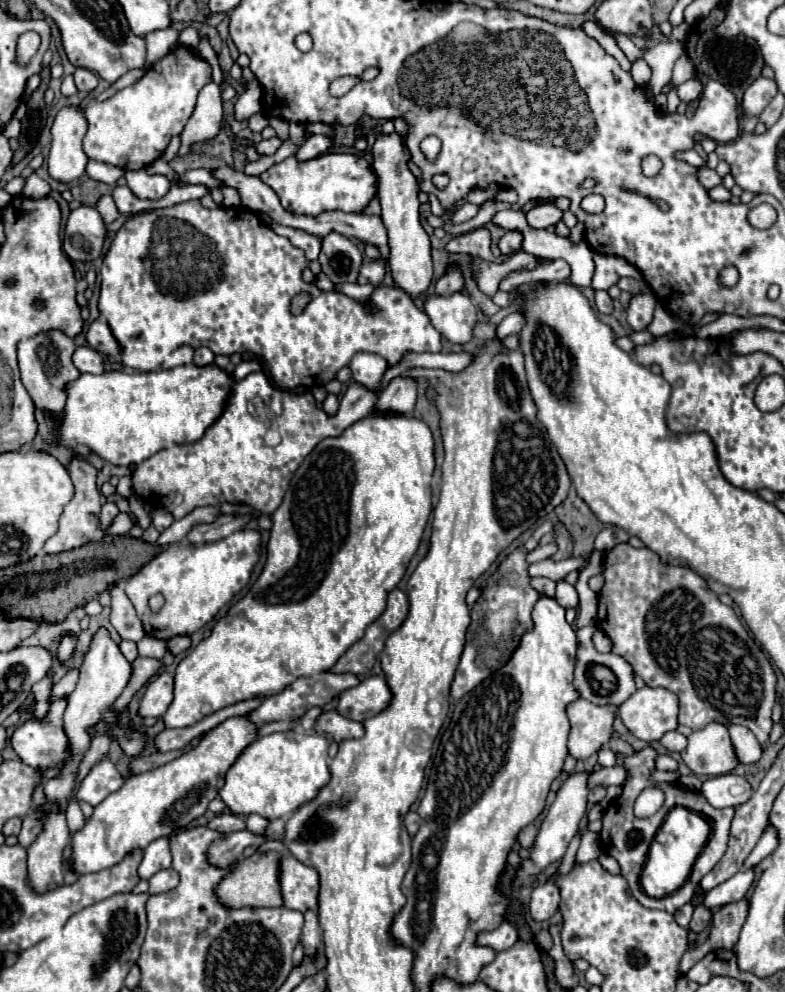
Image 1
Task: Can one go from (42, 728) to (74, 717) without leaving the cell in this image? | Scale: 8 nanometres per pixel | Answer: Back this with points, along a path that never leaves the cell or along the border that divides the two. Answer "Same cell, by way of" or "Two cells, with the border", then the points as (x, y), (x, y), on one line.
Two cells, with the border (59, 768), (62, 768), (67, 763), (71, 755), (70, 738), (64, 729), (67, 696)

